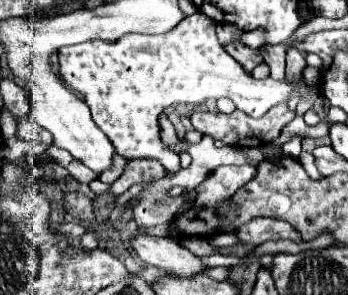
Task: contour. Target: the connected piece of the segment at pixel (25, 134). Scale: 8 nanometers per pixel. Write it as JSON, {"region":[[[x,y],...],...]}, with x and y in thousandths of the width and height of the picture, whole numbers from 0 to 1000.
{"region":[[[49,390],[60,403],[60,424],[55,424],[55,464],[72,471],[72,478],[95,478],[95,485],[118,485],[118,492],[147,492],[147,458],[112,431],[112,417],[101,417],[95,403],[83,403],[78,390]]]}

